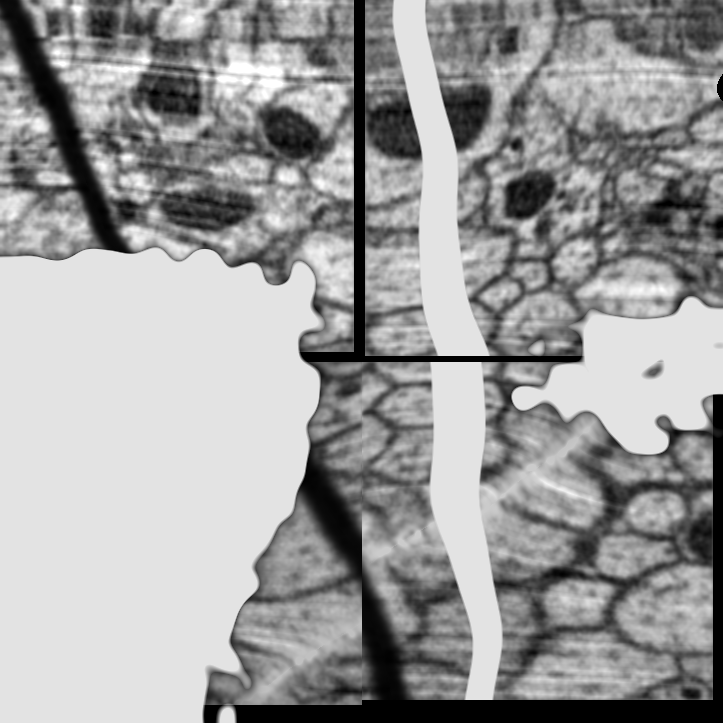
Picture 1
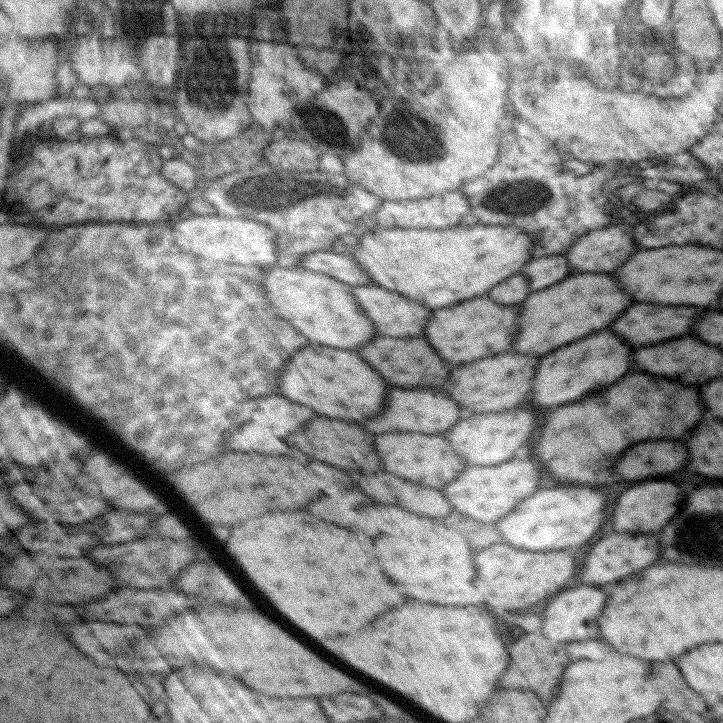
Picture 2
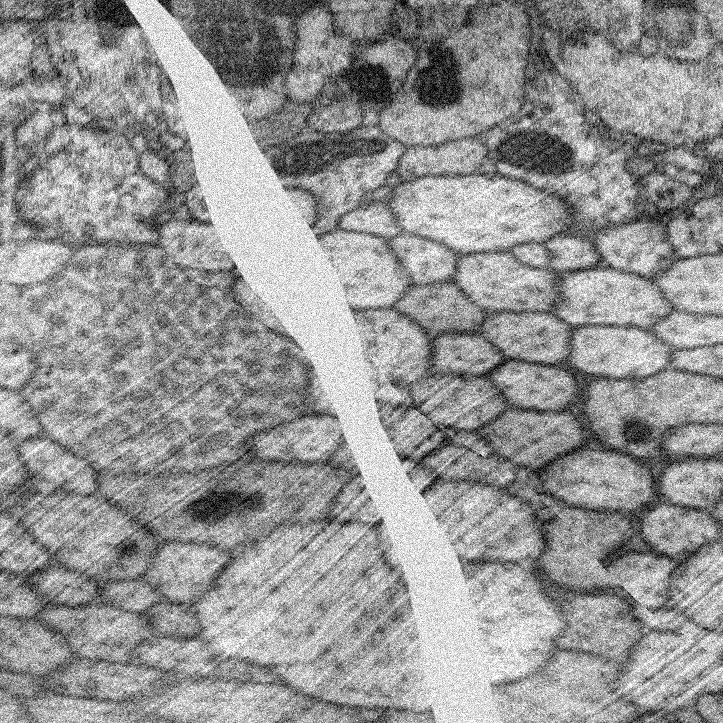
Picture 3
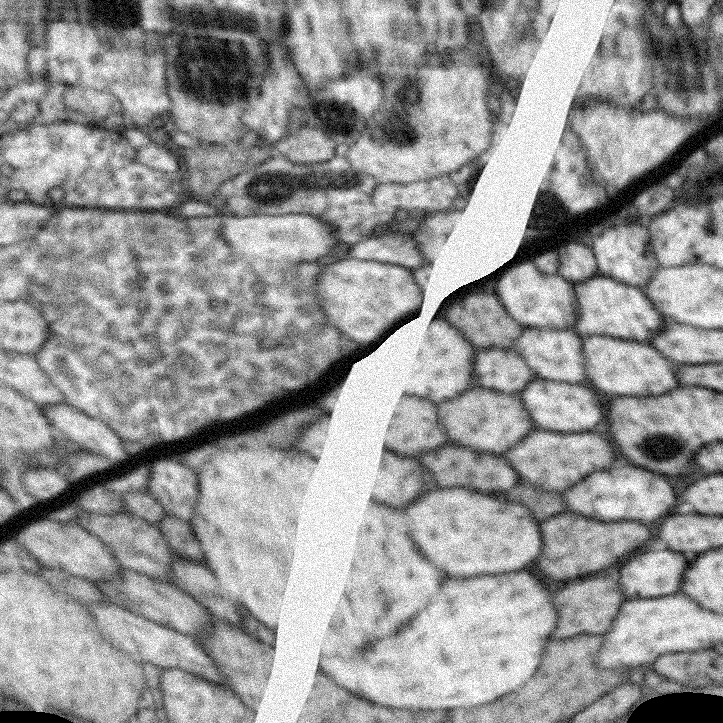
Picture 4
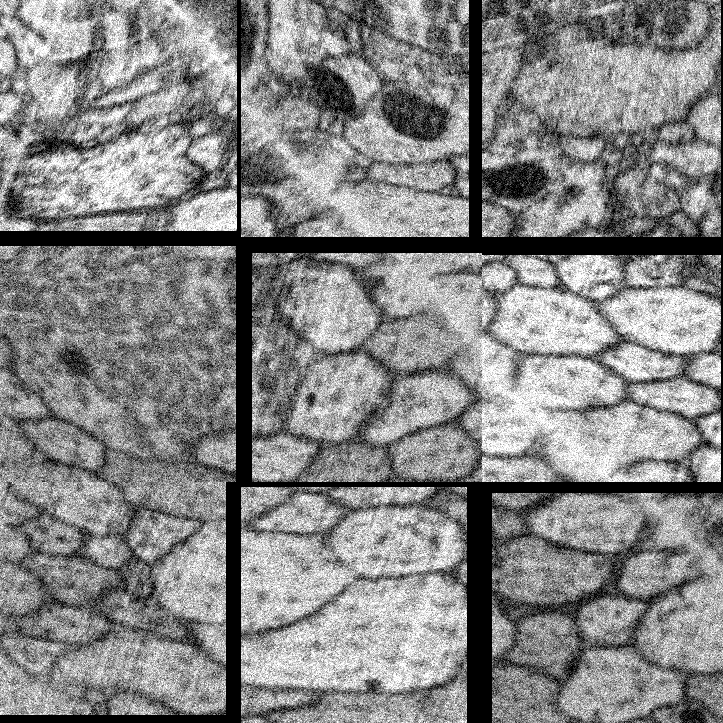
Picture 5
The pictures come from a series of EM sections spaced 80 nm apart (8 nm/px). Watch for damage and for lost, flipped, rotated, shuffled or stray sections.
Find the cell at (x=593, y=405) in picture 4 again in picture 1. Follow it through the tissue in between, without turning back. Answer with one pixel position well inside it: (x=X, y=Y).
(x=416, y=404)

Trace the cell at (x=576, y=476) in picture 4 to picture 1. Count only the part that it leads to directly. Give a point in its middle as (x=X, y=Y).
(x=418, y=453)

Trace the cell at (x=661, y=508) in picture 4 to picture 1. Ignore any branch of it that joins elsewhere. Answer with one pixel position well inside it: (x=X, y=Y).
(x=555, y=489)

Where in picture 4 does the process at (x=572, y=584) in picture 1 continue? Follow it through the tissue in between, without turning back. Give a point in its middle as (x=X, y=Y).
(x=655, y=574)

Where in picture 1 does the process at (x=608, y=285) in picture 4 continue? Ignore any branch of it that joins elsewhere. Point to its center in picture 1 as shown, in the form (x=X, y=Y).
(x=537, y=326)

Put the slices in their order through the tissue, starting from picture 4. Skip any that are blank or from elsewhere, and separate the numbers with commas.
4, 3, 2, 5, 1

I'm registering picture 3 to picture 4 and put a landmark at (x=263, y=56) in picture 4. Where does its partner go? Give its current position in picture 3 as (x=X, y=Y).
(x=299, y=30)

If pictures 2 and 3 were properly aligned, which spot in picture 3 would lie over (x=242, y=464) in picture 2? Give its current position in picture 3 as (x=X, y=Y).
(x=240, y=478)

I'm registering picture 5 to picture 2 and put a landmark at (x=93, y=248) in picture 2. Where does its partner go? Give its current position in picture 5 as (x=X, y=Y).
(x=86, y=251)

